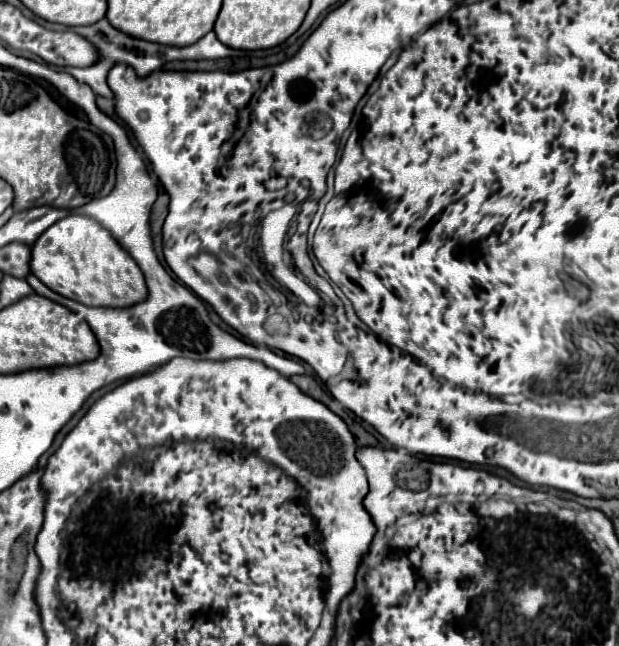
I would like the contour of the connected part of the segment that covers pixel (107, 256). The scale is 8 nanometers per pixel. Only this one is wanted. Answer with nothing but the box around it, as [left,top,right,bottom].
[30,215,146,307]

